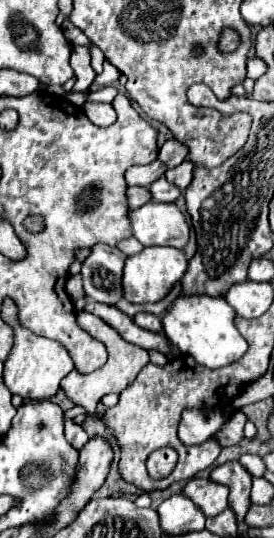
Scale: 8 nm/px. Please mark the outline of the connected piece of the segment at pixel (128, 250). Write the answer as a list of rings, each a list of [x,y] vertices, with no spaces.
[[[125,238],[125,240],[121,240],[121,242],[117,244],[117,248],[119,248],[123,254],[127,254],[127,256],[135,254],[137,250],[143,250],[143,246],[141,246],[135,238]]]

